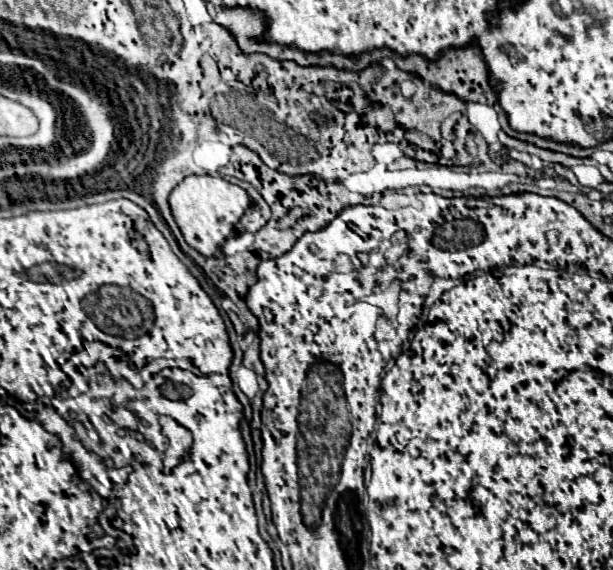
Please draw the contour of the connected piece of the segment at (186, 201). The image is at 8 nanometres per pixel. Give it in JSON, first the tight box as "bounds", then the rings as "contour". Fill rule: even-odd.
{"bounds":[170,176,250,258],"contour":[[[186,176],[182,184],[178,184],[178,188],[174,188],[174,192],[170,194],[170,206],[172,216],[180,226],[186,242],[202,256],[210,258],[214,256],[214,246],[218,256],[226,238],[234,234],[236,224],[250,206],[250,196],[246,190],[226,182],[220,176]]]}

